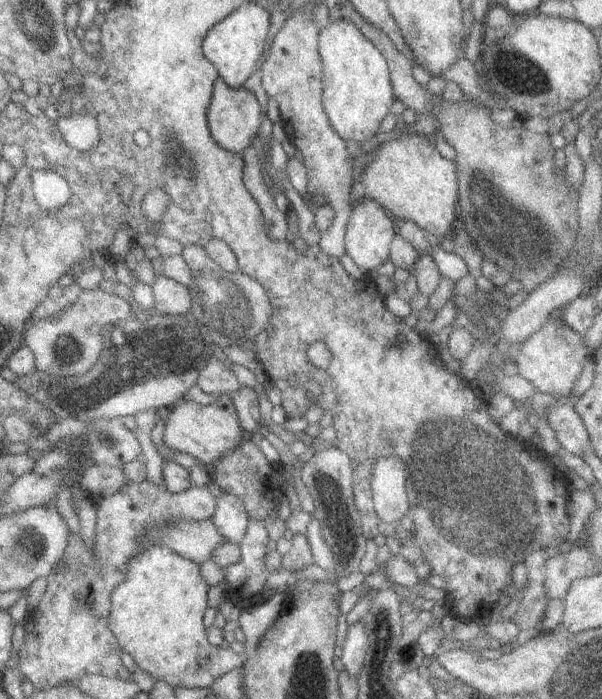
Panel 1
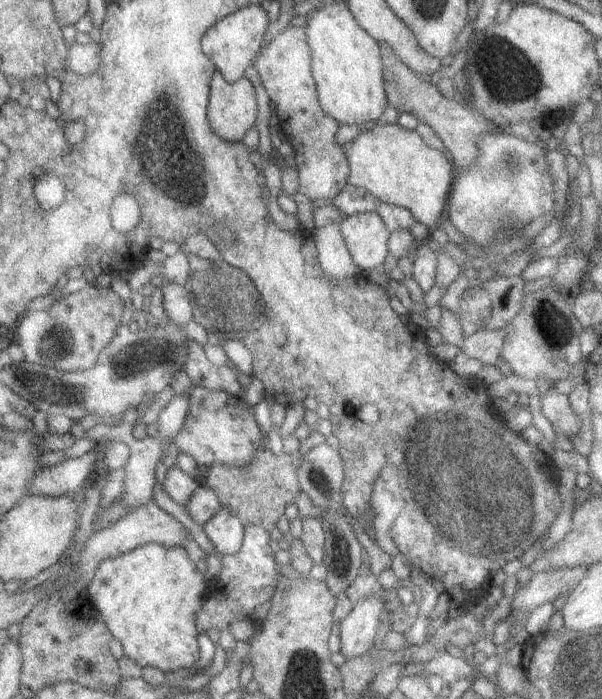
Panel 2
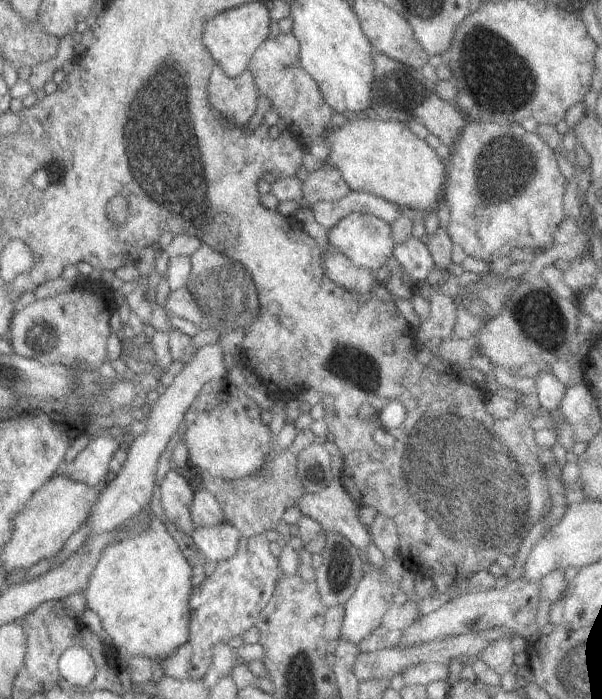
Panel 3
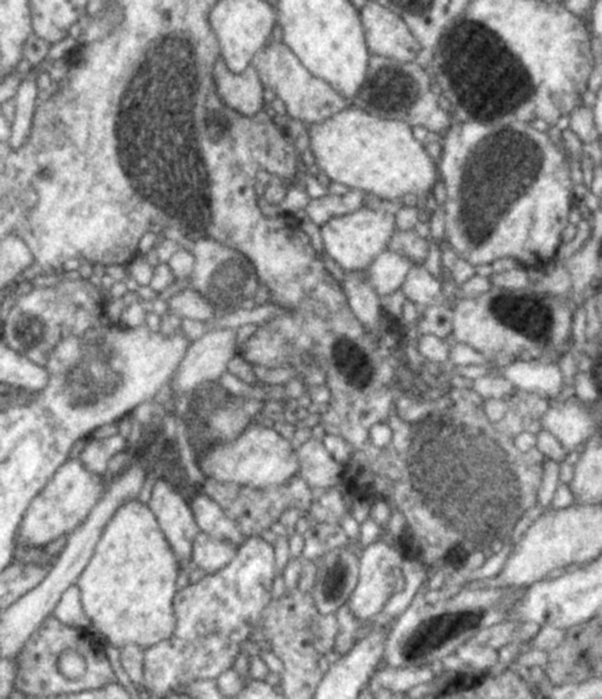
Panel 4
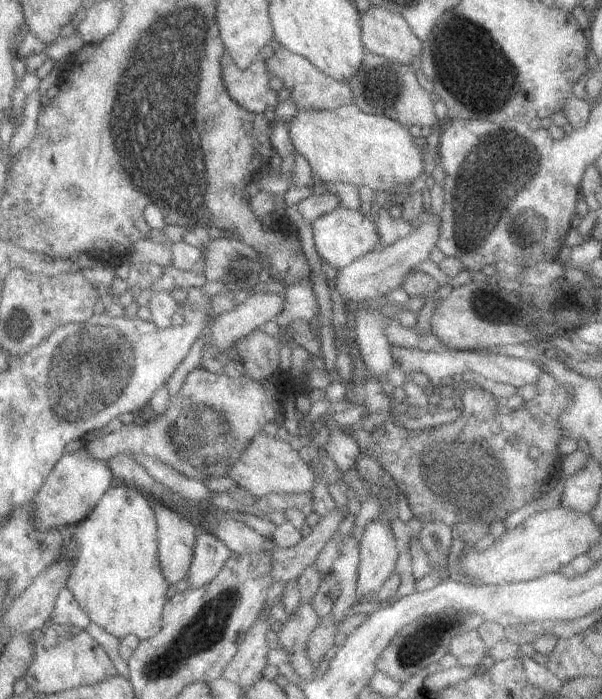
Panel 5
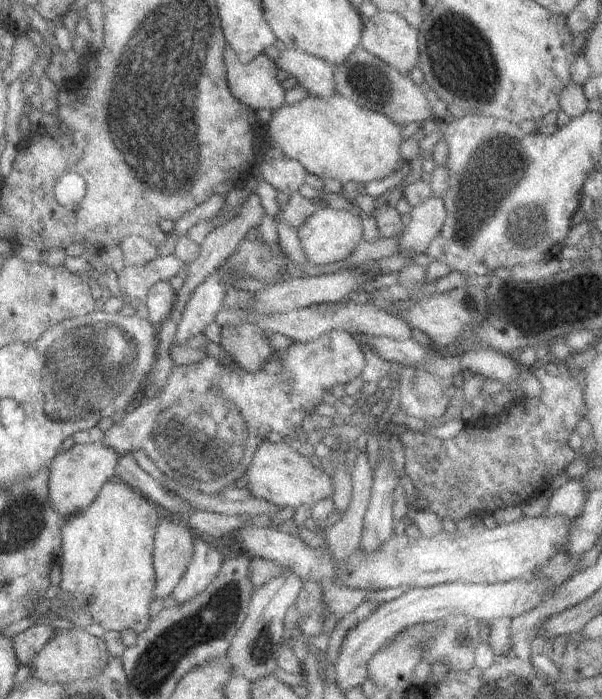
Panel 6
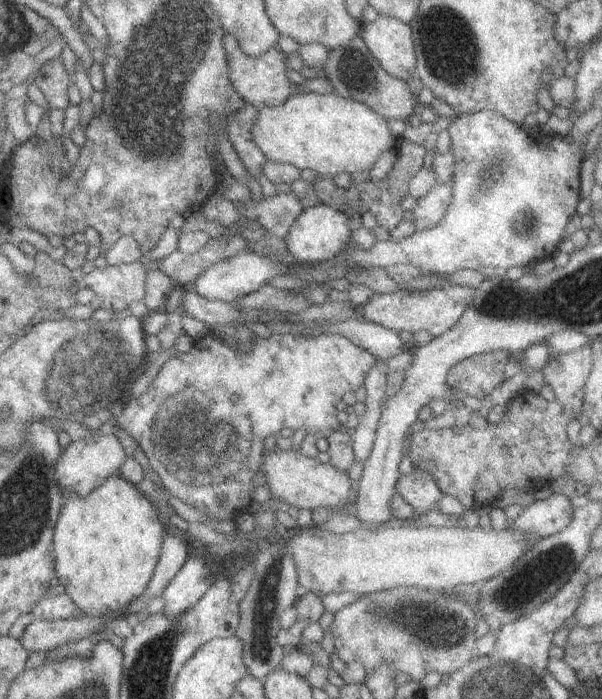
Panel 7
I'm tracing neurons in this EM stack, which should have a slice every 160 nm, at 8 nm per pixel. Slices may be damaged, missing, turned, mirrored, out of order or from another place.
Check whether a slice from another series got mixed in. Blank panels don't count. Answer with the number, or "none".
none

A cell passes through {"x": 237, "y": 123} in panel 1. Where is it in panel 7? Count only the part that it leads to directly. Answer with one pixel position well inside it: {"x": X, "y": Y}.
{"x": 263, "y": 80}

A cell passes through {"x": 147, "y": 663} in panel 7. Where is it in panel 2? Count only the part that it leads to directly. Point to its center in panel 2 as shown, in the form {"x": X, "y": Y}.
{"x": 248, "y": 579}

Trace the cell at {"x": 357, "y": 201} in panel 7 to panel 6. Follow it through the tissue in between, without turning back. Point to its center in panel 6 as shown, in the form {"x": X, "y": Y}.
{"x": 388, "y": 225}

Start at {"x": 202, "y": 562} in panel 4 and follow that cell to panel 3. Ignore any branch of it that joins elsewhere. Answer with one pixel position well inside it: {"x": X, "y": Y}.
{"x": 217, "y": 543}

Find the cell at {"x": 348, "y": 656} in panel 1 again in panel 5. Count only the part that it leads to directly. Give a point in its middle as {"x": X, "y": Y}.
{"x": 377, "y": 558}

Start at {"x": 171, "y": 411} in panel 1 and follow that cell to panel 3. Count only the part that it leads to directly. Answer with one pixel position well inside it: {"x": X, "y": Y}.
{"x": 223, "y": 434}

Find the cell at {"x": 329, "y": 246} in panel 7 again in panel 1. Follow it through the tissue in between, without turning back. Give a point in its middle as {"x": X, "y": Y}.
{"x": 367, "y": 236}

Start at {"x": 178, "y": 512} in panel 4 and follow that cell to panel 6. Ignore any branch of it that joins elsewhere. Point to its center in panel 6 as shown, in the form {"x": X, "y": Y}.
{"x": 172, "y": 544}

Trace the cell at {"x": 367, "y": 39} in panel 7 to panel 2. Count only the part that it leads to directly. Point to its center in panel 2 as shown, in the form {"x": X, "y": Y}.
{"x": 370, "y": 12}

